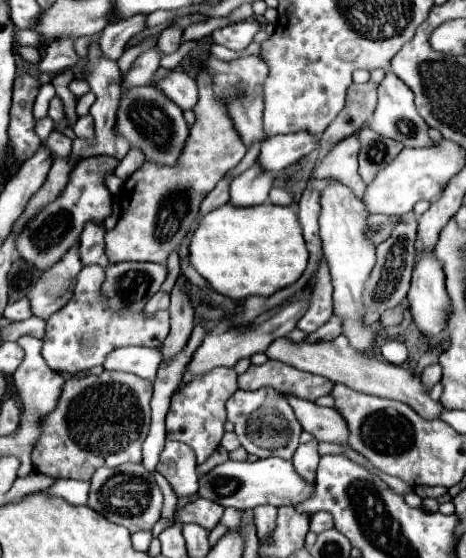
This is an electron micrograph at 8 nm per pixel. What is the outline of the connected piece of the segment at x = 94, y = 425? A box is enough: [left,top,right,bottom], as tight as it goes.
[31,371,153,481]

